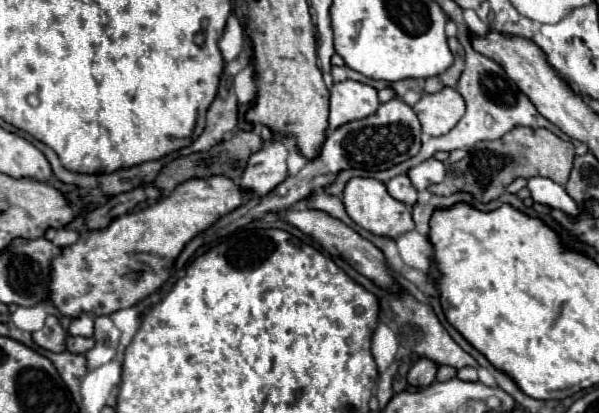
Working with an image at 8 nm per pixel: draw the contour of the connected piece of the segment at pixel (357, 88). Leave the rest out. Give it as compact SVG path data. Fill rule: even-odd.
M344 80L336 82L330 88L330 118L328 126L330 130L336 130L338 126L366 118L376 112L378 108L378 94L372 86L354 82L354 80Z

